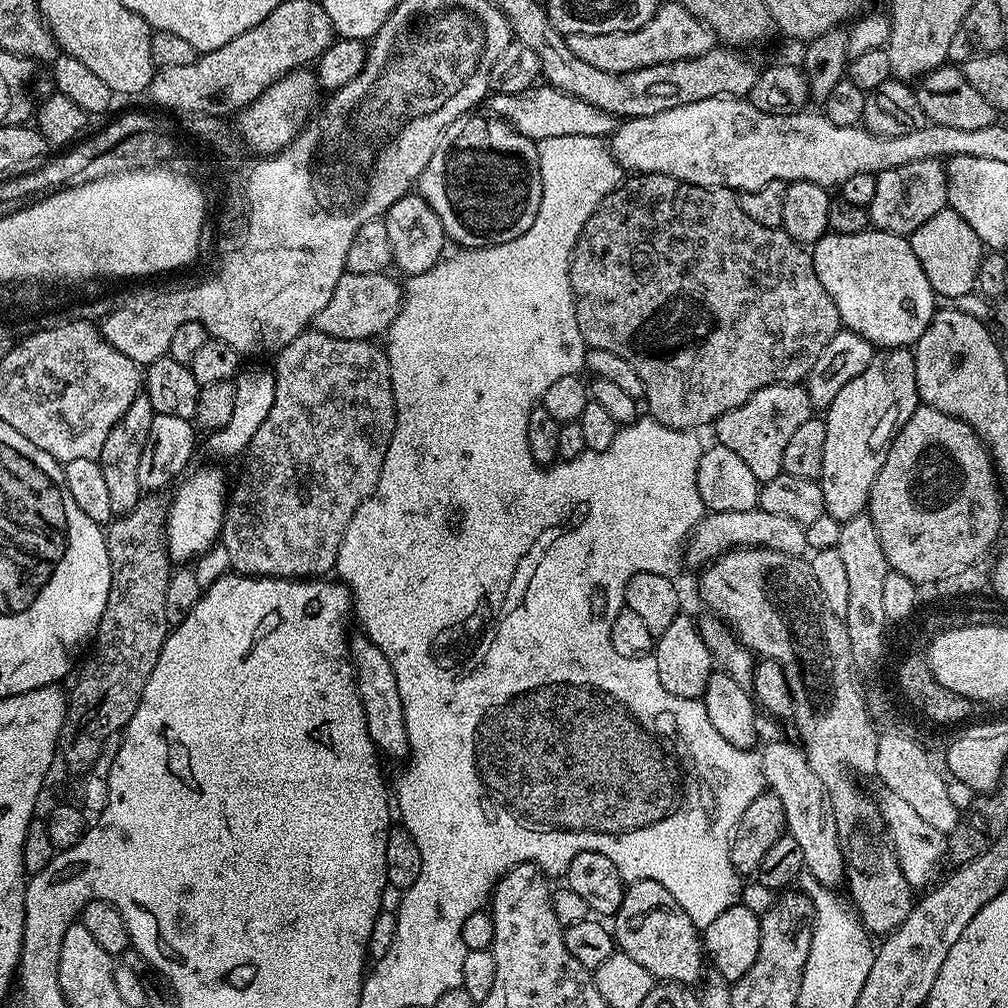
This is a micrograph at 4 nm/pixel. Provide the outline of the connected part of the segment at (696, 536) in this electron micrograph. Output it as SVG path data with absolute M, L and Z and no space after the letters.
M757 506L741 512L708 512L701 516L686 541L686 564L695 570L703 569L732 548L769 548L801 558L810 552L804 525L782 514L766 514Z

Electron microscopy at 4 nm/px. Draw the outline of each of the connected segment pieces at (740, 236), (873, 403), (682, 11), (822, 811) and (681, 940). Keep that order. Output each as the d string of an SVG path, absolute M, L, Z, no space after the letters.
M645 172L629 175L610 194L606 194L606 198L602 198L598 210L594 210L590 222L586 222L582 234L576 239L570 262L570 286L572 300L576 304L578 330L585 345L610 350L610 354L618 354L618 358L630 362L634 374L642 378L642 400L648 403L647 415L671 428L700 430L703 424L715 425L726 410L742 406L742 402L762 386L801 383L810 374L814 362L818 362L818 354L830 346L830 338L842 331L838 306L834 306L830 294L826 294L826 286L818 282L811 251L805 245L790 238L783 227L758 226L758 222L743 212L740 197L733 189L694 186L666 174Z
M889 348L873 355L870 366L858 374L858 378L850 378L842 390L838 390L834 400L823 413L826 426L826 444L822 449L822 470L820 485L824 499L824 511L827 515L841 522L861 515L868 507L870 490L874 486L874 478L878 478L878 470L882 470L882 462L886 462L888 447L896 435L901 423L920 404L920 395L916 392L916 357L908 348Z
M676 2L676 4L661 3L656 9L654 18L650 18L650 22L646 22L646 26L633 32L574 34L567 37L567 41L570 50L574 50L574 54L578 58L582 58L582 62L590 62L590 66L598 66L598 70L606 70L607 72L629 72L630 70L638 70L642 66L658 66L662 62L689 60L695 56L705 56L710 49L717 47L718 44L716 35L697 16L690 14L690 10L686 10L683 3L680 2Z
M776 740L761 749L765 785L782 802L786 814L787 833L802 848L805 871L827 888L837 887L844 879L844 859L838 844L838 828L835 825L833 802L822 785L818 774L811 769L803 749L794 742Z
M649 880L631 881L624 889L622 906L618 906L616 915L611 917L610 931L615 947L630 958L634 958L634 962L641 964L644 969L650 970L650 974L657 981L681 986L696 986L701 983L700 963L705 963L706 960L701 929L697 928L690 914L686 914L686 910L678 906L674 894L670 894L666 886Z

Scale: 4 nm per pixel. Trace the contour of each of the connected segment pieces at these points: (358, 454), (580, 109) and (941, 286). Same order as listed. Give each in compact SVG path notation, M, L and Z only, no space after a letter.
M305 330L298 334L298 338L281 348L275 353L274 371L276 374L276 385L274 386L274 406L270 406L270 414L266 414L266 422L262 422L262 426L258 426L258 434L252 436L252 441L248 443L246 451L243 453L244 469L240 472L240 477L236 480L236 485L231 485L230 495L226 500L224 509L224 527L222 529L222 545L224 544L224 552L228 555L228 564L233 573L242 576L273 576L279 580L306 580L309 578L324 578L329 575L336 567L336 559L338 558L338 550L342 546L342 538L346 534L346 526L350 526L350 518L354 518L354 514L358 510L358 506L362 506L362 502L366 502L366 498L372 496L372 492L378 486L378 478L382 474L382 466L386 458L386 450L390 446L390 438L394 434L394 426L396 425L396 403L394 402L394 390L392 389L392 379L390 378L390 366L388 365L388 353L383 347L380 348L379 343L372 340L347 340L346 338L330 338L330 334L322 334L315 330Z
M547 82L537 83L513 96L489 95L486 104L492 107L489 108L491 115L506 121L526 138L537 142L546 138L566 138L567 136L606 138L618 127L617 117L606 114L606 110L598 110L598 106L590 106L590 102L582 102L582 98L574 98Z
M949 207L944 208L938 214L934 214L930 222L922 222L922 226L918 226L918 230L912 233L910 239L914 255L922 264L922 270L926 272L926 278L937 297L961 296L976 288L980 257L986 249L980 243L978 234L970 230L970 226L958 213Z

